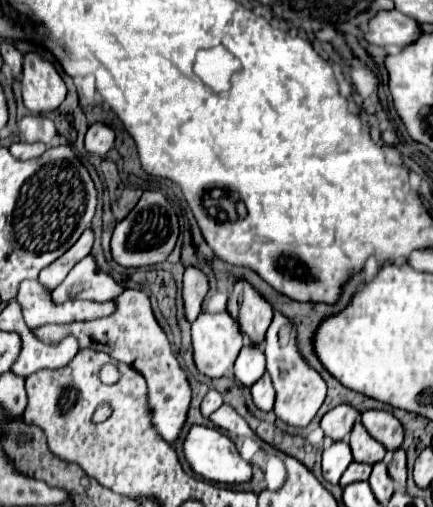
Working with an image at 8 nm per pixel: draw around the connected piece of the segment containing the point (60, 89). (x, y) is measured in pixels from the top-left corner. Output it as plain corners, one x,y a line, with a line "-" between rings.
38,54
24,58
22,72
22,100
32,114
56,110
66,98
66,84
56,72
54,64

